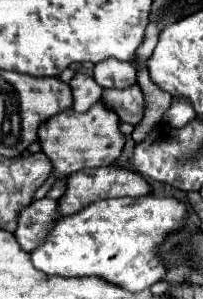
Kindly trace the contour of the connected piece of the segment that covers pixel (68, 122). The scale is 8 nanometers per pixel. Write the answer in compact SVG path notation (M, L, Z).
M97 102L83 114L77 114L75 110L65 110L65 112L55 114L49 122L45 122L39 128L39 142L41 142L43 152L53 162L53 174L35 192L35 198L31 202L45 198L47 192L51 190L53 182L63 174L69 176L83 168L111 166L121 156L121 150L125 146L125 136L119 130L119 116L113 110L107 110L107 106L103 106L103 102Z

